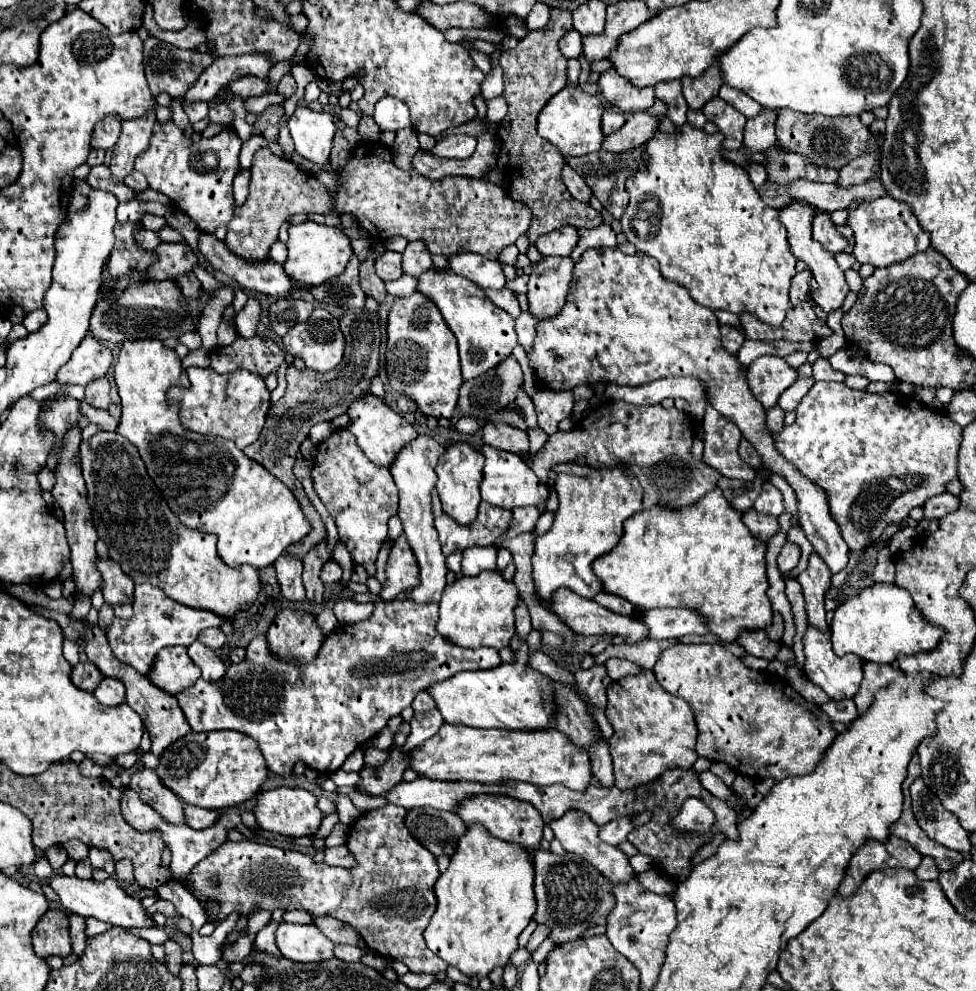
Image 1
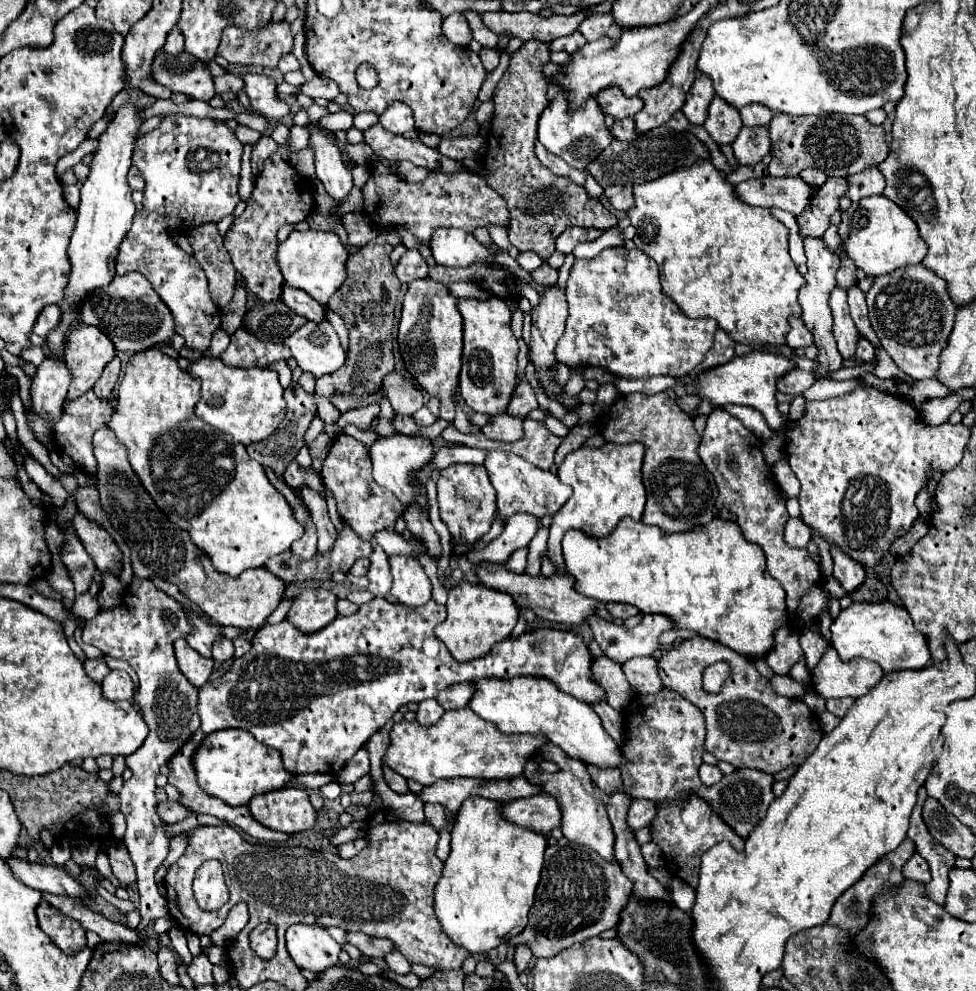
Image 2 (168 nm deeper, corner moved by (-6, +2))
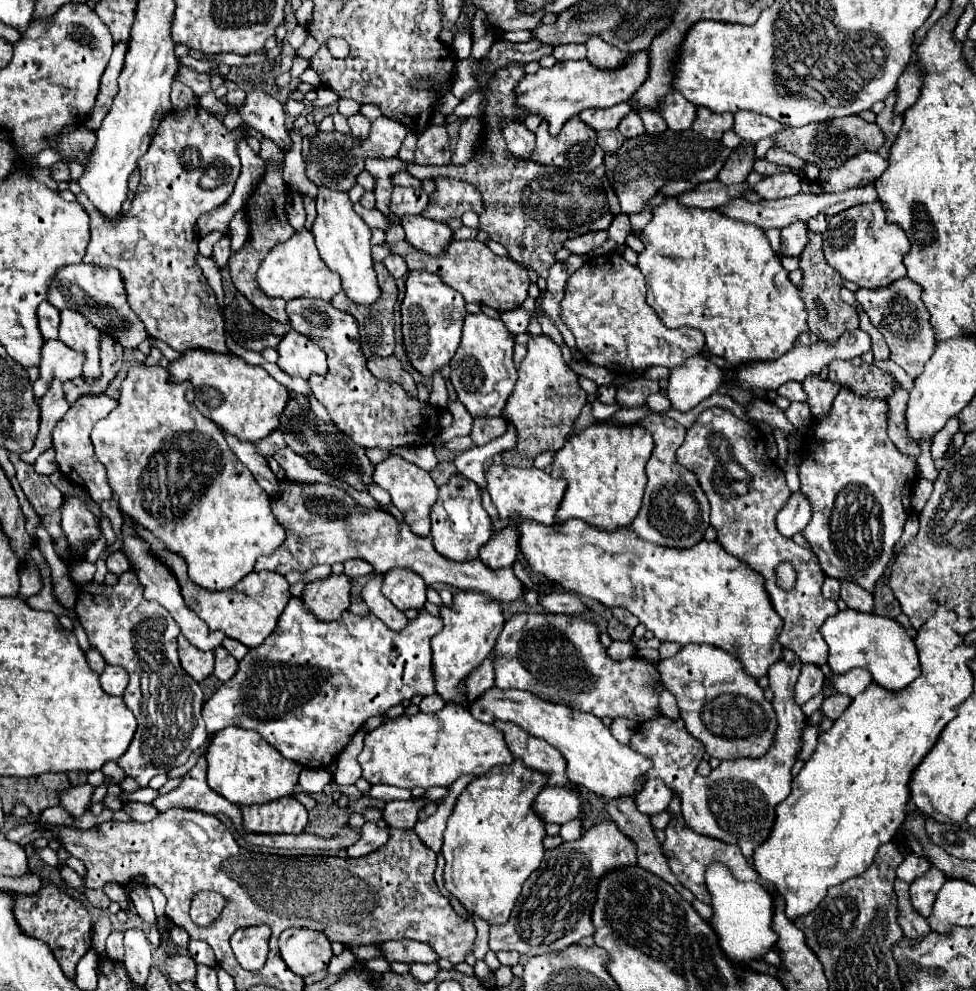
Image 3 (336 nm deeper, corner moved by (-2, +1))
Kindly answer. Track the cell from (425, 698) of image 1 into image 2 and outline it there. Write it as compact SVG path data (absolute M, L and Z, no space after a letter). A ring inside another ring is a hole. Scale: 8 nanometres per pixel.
M459 683L459 685L449 685L447 689L443 689L443 693L437 693L435 701L445 709L461 709L469 703L473 695L473 683Z

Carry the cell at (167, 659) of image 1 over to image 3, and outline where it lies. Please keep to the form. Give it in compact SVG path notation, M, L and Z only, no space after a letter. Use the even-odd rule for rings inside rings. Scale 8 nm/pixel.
M179 634L179 658L181 658L181 666L185 668L187 674L191 674L197 682L205 680L207 676L213 674L215 668L215 654L213 652L203 652L195 646L191 646L187 642L187 638L183 638Z

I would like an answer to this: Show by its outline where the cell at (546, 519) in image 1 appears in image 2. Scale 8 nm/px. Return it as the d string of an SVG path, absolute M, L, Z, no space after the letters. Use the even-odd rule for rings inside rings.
M539 527L537 535L533 537L533 541L527 547L529 555L527 555L525 571L529 573L529 577L539 577L541 575L541 561L543 561L543 555L547 551L547 537L549 537L549 529Z

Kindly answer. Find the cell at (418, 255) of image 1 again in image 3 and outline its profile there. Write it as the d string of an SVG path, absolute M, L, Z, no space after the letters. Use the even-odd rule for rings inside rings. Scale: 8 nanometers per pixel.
M387 256L385 260L383 260L383 264L385 264L385 268L389 270L389 274L393 276L393 278L403 278L405 274L407 274L407 264L405 264L405 260L401 258L401 256Z

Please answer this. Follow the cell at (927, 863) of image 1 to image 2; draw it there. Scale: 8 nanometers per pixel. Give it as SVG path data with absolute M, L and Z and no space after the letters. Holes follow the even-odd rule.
M915 853L903 867L903 877L907 879L913 879L913 881L923 881L923 883L929 883L931 881L931 871L929 871L929 865L927 861Z

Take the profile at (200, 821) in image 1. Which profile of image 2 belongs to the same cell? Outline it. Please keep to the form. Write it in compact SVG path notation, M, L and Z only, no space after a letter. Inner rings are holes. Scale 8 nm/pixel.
M179 801L159 803L157 813L161 813L161 819L165 819L169 823L179 823L179 821L183 821L183 819L187 819L191 815L191 811L187 811L187 807L181 807Z

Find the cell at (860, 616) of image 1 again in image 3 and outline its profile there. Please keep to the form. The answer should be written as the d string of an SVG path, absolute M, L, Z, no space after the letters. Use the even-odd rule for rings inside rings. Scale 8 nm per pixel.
M843 610L823 622L821 636L829 646L829 668L833 674L845 674L853 668L867 668L875 684L897 692L909 686L921 672L911 634L885 616Z

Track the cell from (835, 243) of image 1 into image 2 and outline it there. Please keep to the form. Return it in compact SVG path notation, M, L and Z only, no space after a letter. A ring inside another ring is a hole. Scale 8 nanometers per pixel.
M805 237L805 255L807 255L809 273L805 275L807 285L803 289L799 289L799 305L803 309L803 321L811 327L811 331L815 335L815 345L819 347L817 361L821 363L821 367L813 373L827 373L827 371L833 371L833 369L841 369L841 361L843 361L843 357L839 357L839 351L837 351L837 345L835 345L835 339L833 339L833 333L831 333L833 317L831 317L831 309L829 309L829 303L827 303L831 289L837 285L835 273L841 265L841 259L839 259L837 253L831 253L829 245L819 237Z

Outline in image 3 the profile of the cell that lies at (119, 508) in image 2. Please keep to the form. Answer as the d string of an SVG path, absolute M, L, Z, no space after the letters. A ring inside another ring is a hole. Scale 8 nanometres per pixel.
M135 524L135 530L139 536L143 536L149 544L151 544L151 552L163 562L167 564L173 574L177 576L179 580L179 586L181 586L181 594L185 598L185 604L211 628L211 630L221 630L225 636L245 644L247 648L257 648L261 646L261 642L265 642L267 636L271 636L271 632L275 632L277 628L277 622L279 622L279 616L281 612L285 610L289 598L291 598L291 592L289 592L289 584L285 580L285 576L281 574L275 574L275 572L251 572L247 574L239 586L233 586L231 590L225 590L225 592L209 592L209 590L203 590L199 586L195 586L189 576L187 576L187 564L183 558L175 556L173 552L169 552L161 540L157 540L149 530L141 528L139 524Z

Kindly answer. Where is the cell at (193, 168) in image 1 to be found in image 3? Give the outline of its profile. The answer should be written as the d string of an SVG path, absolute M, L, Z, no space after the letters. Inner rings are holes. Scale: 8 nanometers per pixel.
M189 106L183 110L171 110L163 122L159 124L155 136L151 138L151 146L145 156L139 160L141 182L137 186L137 194L127 212L121 212L115 222L107 222L95 206L91 206L89 198L81 192L77 194L77 202L85 208L91 218L91 240L85 252L85 262L93 262L99 266L113 266L121 272L127 302L131 310L145 324L145 330L151 338L159 338L169 344L177 352L185 352L189 348L207 348L213 352L229 352L225 344L223 318L219 312L219 304L215 292L209 288L201 268L197 266L197 236L195 222L201 214L211 212L227 202L233 192L233 186L241 172L241 162L237 154L237 142L249 136L249 126L241 124L235 130L225 128L223 120L209 114L201 106Z

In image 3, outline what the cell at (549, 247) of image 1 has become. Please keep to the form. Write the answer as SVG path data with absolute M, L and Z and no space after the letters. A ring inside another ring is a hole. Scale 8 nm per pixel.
M597 230L597 232L589 232L589 234L583 234L583 236L567 240L565 248L569 248L575 254L589 254L591 250L599 248L603 242L607 242L607 232Z

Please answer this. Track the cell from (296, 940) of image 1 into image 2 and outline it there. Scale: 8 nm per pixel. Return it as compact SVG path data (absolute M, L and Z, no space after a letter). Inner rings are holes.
M291 925L287 929L287 951L297 967L313 973L339 963L341 945L319 925Z

